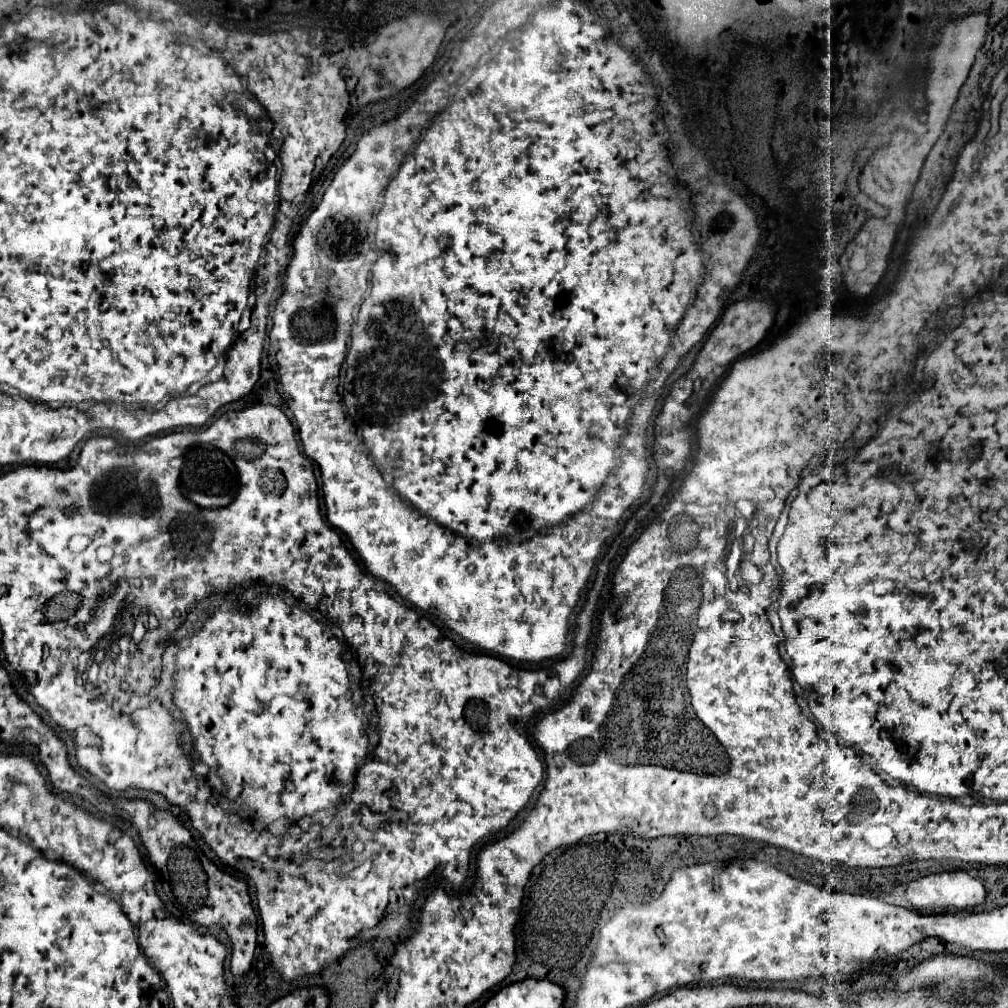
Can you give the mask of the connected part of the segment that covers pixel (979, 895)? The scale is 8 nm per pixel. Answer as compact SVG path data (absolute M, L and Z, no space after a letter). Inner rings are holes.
M941 872L915 880L907 898L913 908L967 908L985 900L985 888L967 872Z

